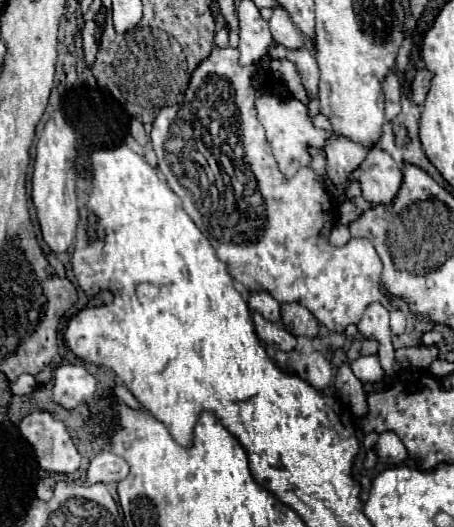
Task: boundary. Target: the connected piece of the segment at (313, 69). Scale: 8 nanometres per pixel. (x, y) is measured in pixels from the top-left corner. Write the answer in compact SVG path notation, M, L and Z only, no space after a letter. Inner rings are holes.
M275 45L275 47L269 51L269 57L271 57L271 59L287 59L287 61L295 63L295 67L297 67L297 71L299 71L299 77L301 77L301 83L303 83L303 87L307 89L309 101L317 97L319 67L317 67L317 61L315 61L315 55L313 55L311 49L307 49L307 47L287 49L287 47Z

